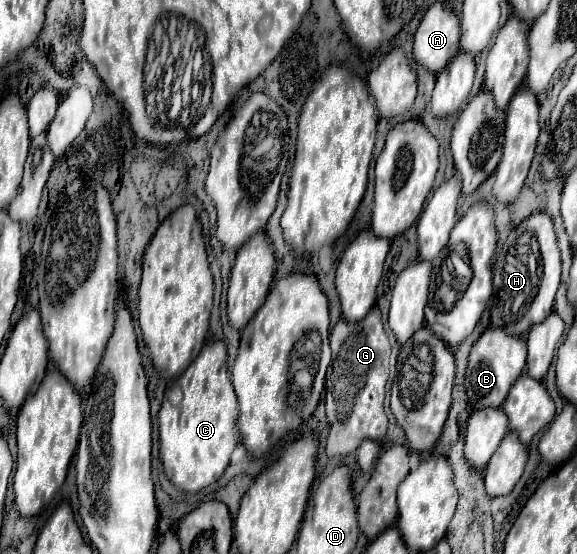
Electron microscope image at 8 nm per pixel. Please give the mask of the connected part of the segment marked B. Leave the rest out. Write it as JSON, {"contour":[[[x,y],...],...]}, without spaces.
{"contour":[[[488,328],[478,342],[472,346],[468,368],[466,368],[466,394],[472,410],[484,410],[484,408],[496,408],[502,406],[502,402],[508,396],[510,386],[518,380],[526,366],[526,342],[518,336],[510,336],[504,330]]]}

